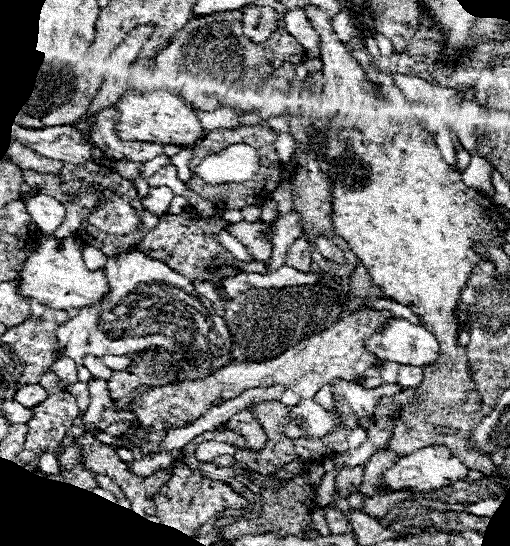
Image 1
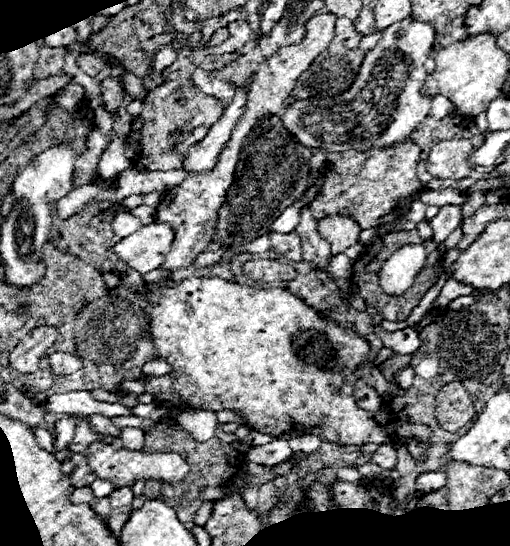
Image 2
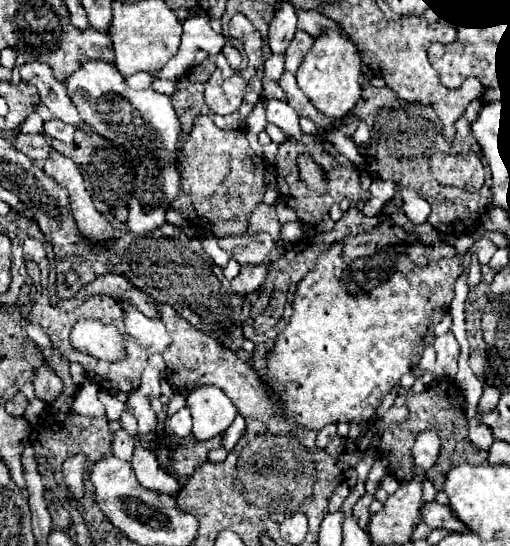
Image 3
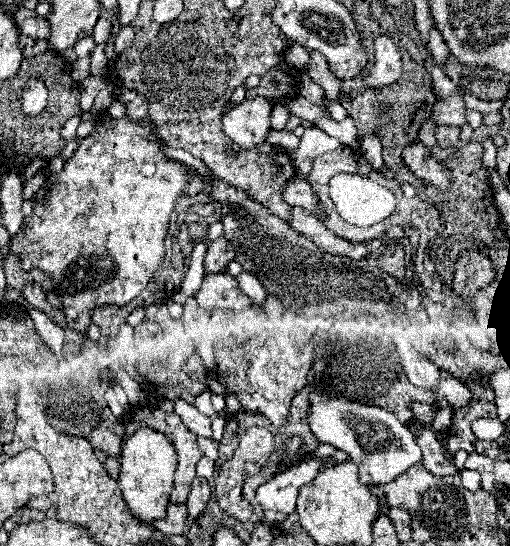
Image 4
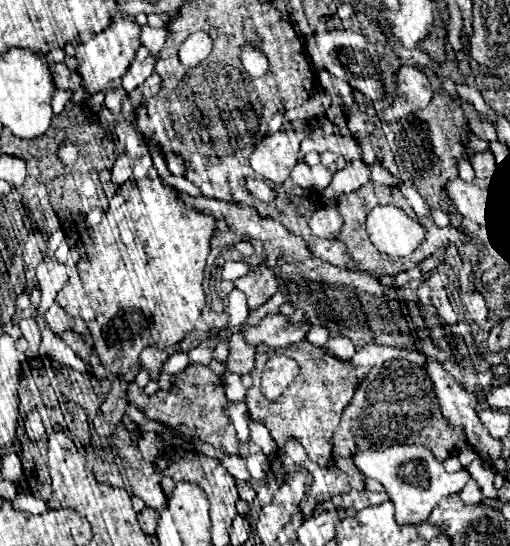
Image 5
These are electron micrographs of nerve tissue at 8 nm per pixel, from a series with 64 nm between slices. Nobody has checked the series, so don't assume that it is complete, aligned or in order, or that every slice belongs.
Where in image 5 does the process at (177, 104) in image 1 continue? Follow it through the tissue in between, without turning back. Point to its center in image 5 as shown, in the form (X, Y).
(185, 530)

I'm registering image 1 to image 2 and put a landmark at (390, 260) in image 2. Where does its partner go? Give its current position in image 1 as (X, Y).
(232, 181)

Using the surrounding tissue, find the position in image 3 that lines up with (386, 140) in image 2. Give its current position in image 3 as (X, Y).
(185, 146)

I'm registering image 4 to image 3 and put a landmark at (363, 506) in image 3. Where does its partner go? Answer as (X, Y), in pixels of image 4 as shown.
(98, 34)

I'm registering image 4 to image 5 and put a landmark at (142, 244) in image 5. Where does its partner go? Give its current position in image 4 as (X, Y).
(104, 196)

